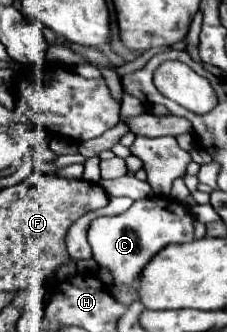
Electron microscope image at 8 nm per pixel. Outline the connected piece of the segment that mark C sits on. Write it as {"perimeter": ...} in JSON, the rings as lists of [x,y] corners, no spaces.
{"perimeter":[[[143,198],[119,216],[103,216],[91,222],[89,244],[95,262],[109,270],[115,284],[135,284],[149,260],[169,244],[193,240],[193,216],[189,208],[171,198]]]}

